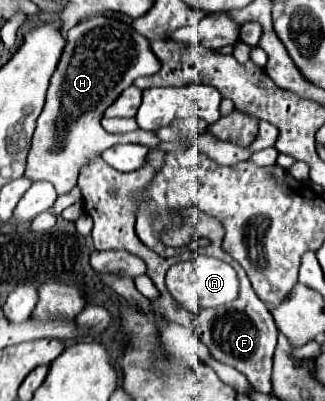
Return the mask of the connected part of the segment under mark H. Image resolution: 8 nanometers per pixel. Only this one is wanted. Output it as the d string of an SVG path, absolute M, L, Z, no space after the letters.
M94 16L70 28L66 32L62 58L50 78L44 110L38 116L24 176L32 182L52 182L58 194L68 194L76 186L80 170L104 150L116 144L144 144L156 148L162 140L154 132L134 130L128 134L110 134L102 128L100 120L104 110L124 88L132 86L136 78L152 76L158 70L160 62L152 54L148 40L114 16Z

